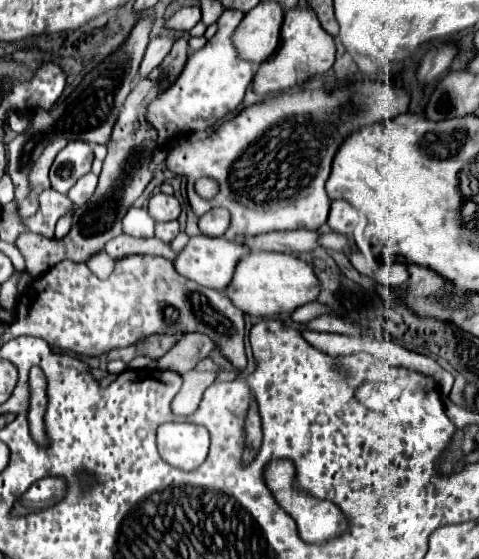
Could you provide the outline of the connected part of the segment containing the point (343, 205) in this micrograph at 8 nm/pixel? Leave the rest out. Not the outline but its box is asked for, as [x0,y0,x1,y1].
[328,200,358,236]

